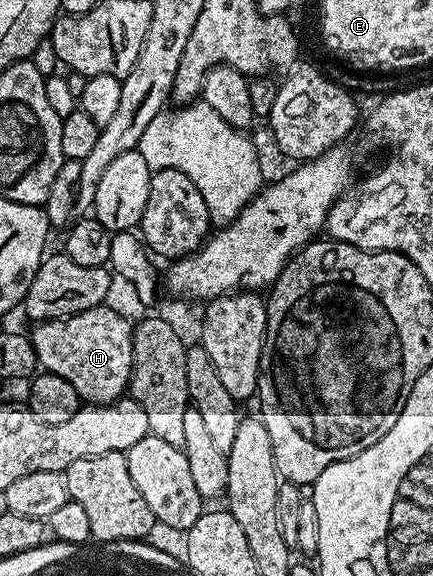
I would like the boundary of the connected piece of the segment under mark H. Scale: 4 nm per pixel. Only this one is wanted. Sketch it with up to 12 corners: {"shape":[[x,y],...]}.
{"shape":[[111,304],[31,330],[81,402],[129,388],[133,322]]}

